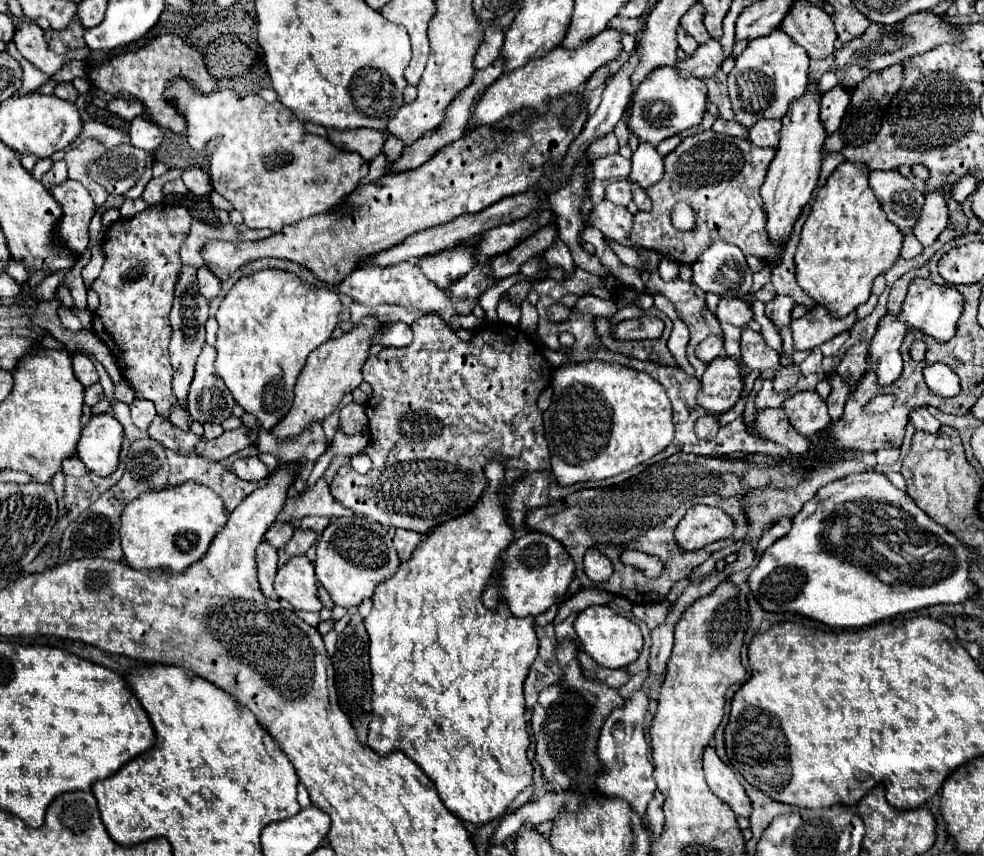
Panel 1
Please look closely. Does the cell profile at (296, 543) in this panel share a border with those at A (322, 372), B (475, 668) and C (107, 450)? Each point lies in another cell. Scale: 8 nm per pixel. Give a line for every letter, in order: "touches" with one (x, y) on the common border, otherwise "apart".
A: apart
B: apart
C: apart

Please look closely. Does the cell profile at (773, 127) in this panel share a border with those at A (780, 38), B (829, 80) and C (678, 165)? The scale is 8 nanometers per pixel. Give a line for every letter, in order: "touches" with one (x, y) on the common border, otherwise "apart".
A: touches (766, 118)
B: apart
C: touches (759, 146)

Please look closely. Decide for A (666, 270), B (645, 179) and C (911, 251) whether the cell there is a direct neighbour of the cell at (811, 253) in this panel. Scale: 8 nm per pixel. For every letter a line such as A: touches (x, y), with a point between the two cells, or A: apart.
A: apart
B: apart
C: touches (901, 244)

